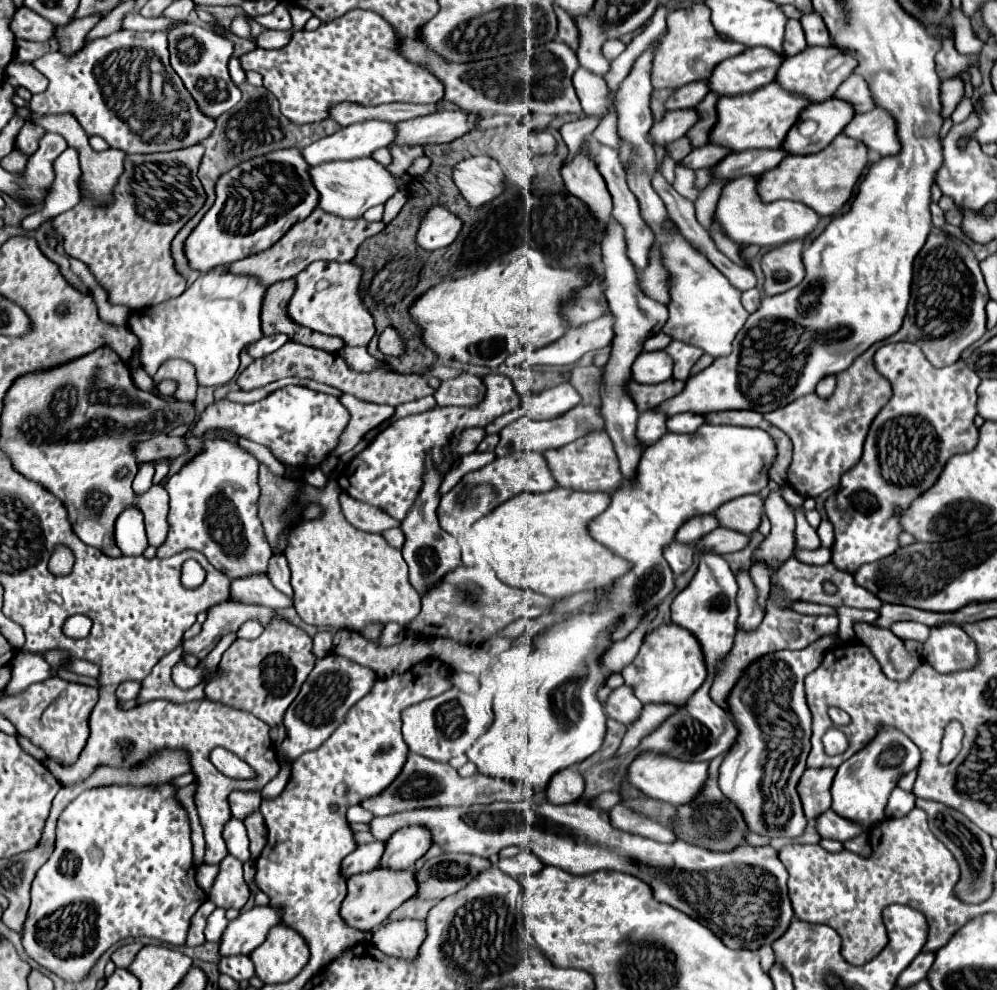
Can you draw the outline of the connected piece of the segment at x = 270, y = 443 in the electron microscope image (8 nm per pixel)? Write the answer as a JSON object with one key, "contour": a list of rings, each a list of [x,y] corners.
{"contour":[[[284,387],[274,391],[262,403],[240,405],[226,398],[215,401],[204,411],[202,419],[194,427],[194,435],[208,435],[218,429],[236,433],[238,437],[248,437],[254,443],[270,447],[276,459],[296,467],[316,467],[322,459],[338,445],[338,437],[350,415],[338,401],[338,397],[310,391],[306,387]]]}

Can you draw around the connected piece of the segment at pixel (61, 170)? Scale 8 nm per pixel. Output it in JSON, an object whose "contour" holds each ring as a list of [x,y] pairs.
{"contour":[[[68,147],[56,161],[54,161],[54,171],[56,179],[54,185],[50,187],[46,195],[44,209],[32,213],[22,221],[22,227],[26,231],[38,229],[42,223],[48,219],[72,209],[80,201],[80,191],[78,191],[78,179],[80,179],[80,165],[78,165],[78,153]]]}

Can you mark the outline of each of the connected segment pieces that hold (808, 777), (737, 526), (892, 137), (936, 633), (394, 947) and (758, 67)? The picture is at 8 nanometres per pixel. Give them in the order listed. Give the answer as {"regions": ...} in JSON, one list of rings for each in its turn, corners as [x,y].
{"regions":[[[[806,769],[802,781],[798,783],[798,793],[804,805],[804,813],[808,819],[818,817],[832,805],[830,785],[836,769]]],[[[746,495],[738,497],[738,501],[730,501],[730,505],[722,505],[716,517],[722,527],[740,531],[740,533],[754,533],[764,515],[764,501],[760,495]]],[[[872,109],[870,113],[858,113],[846,125],[844,135],[862,141],[868,149],[880,153],[882,157],[896,155],[900,151],[900,141],[896,133],[896,121],[886,109]]],[[[942,625],[932,627],[930,637],[924,643],[924,661],[938,673],[954,673],[974,669],[978,665],[978,651],[972,637],[962,627]]],[[[418,919],[388,921],[372,935],[374,945],[382,953],[400,959],[414,959],[424,939],[426,939],[426,921]]],[[[752,47],[744,53],[722,61],[710,81],[710,89],[718,95],[740,95],[756,91],[776,79],[784,53],[774,53],[768,47]]]]}

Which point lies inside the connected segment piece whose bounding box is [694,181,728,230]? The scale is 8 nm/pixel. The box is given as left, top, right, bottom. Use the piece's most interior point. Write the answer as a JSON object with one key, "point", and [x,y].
{"point":[705,205]}

